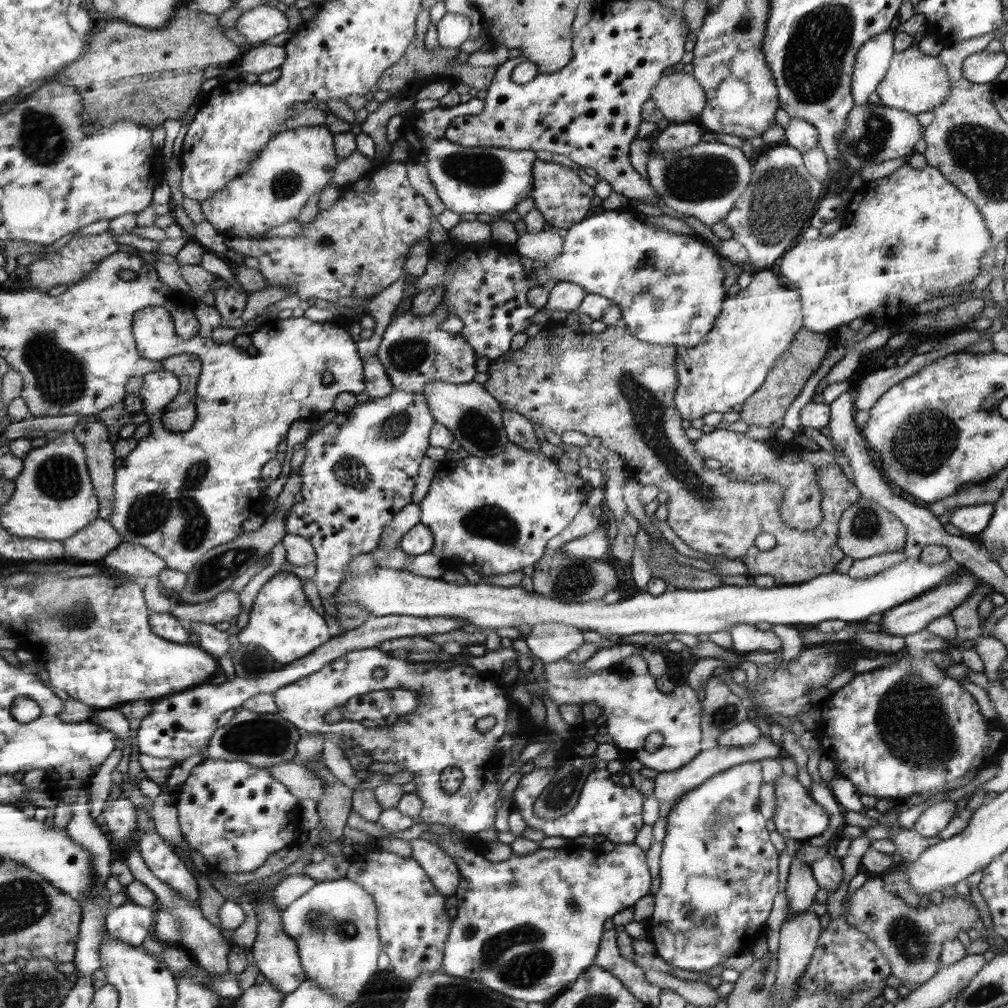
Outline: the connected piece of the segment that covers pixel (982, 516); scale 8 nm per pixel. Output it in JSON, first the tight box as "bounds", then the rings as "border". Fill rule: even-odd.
{"bounds":[950,503,994,536],"border":[[[993,503],[962,506],[950,515],[950,524],[961,530],[965,536],[977,536],[988,526],[994,510]]]}

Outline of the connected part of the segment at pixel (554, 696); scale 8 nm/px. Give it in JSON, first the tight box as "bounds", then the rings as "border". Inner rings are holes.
{"bounds":[544,658,702,773],"border":[[[566,658],[554,663],[544,663],[546,692],[557,706],[600,706],[602,716],[606,717],[604,725],[608,730],[607,734],[614,739],[616,748],[639,760],[644,768],[660,773],[688,765],[701,752],[702,706],[698,694],[688,684],[676,686],[670,695],[664,694],[658,690],[651,675],[634,675],[626,669],[614,675],[612,668],[614,666],[588,675],[584,673],[582,664],[574,664]],[[653,732],[660,732],[664,742],[660,749],[650,753],[647,749],[647,738]]]}

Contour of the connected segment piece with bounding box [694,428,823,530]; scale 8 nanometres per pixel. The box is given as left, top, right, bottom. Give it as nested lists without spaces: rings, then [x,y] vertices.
[[[720,428],[703,433],[700,439],[694,441],[694,448],[702,457],[719,460],[722,466],[730,468],[737,475],[763,474],[766,481],[777,482],[783,492],[779,514],[786,526],[796,530],[814,530],[821,525],[823,490],[817,481],[818,466],[805,463],[801,459],[800,452],[806,451],[795,442],[782,444],[776,438],[753,440],[746,433]]]

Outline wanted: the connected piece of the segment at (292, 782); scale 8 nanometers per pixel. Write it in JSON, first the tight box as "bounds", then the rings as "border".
{"bounds":[266,758,324,802],"border":[[[294,758],[266,770],[270,771],[278,782],[284,783],[294,796],[298,796],[298,801],[310,799],[318,802],[324,793],[322,778],[316,778],[312,770]]]}

